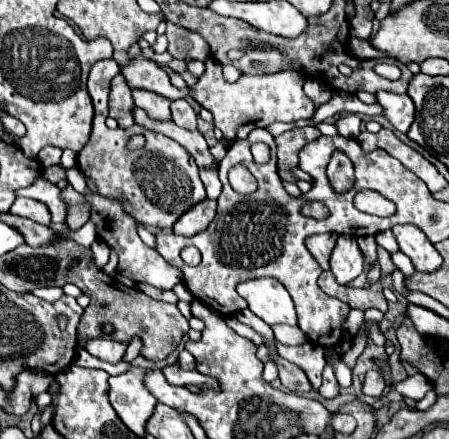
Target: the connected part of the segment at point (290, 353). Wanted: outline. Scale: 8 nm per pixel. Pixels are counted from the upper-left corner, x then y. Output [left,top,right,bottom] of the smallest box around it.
[278,341,326,391]

